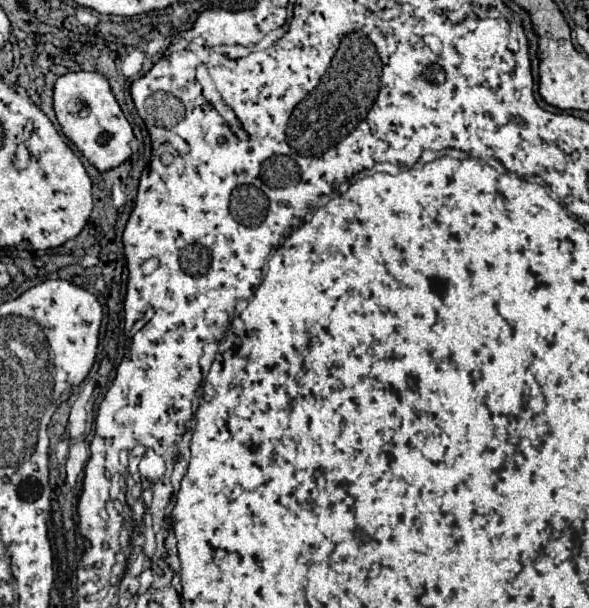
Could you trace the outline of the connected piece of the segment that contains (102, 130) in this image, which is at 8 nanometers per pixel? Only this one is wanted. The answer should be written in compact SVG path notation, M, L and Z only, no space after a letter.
M72 72L60 76L54 84L54 110L62 132L100 172L116 168L130 158L130 142L134 138L132 126L120 110L106 76L98 72Z

